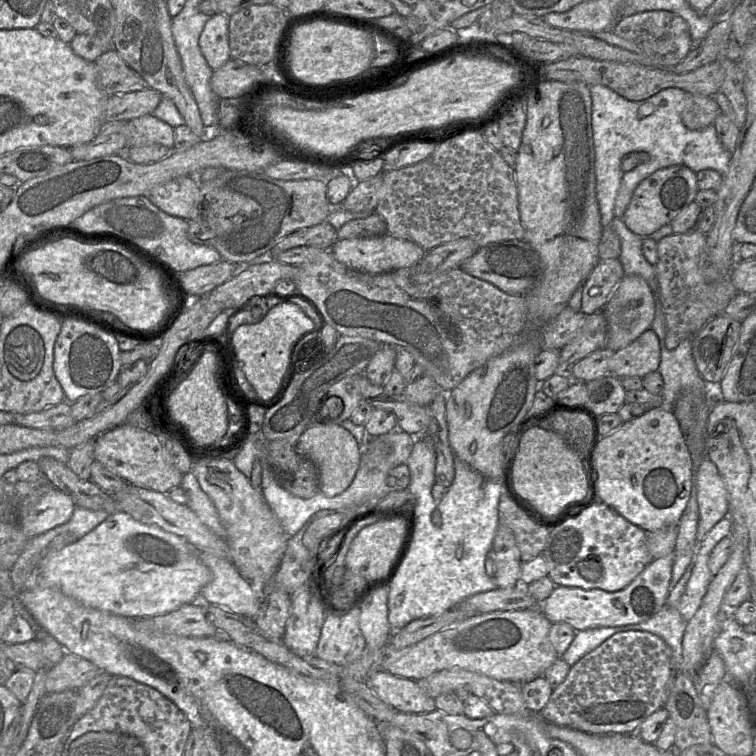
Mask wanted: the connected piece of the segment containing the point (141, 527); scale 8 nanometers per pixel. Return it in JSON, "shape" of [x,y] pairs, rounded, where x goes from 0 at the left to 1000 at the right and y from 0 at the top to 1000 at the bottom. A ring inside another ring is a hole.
{"shape":[[[153,676],[108,712],[61,734],[44,754],[33,779],[70,776],[115,803],[172,819],[192,819],[225,811],[246,799],[262,798],[266,780],[278,767],[276,751],[241,710]]]}

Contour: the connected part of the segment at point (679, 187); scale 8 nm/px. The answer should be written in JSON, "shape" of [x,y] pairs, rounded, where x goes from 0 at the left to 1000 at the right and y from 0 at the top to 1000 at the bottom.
{"shape":[[[905,218],[872,224],[845,242],[823,287],[829,302],[847,313],[856,313],[886,294],[919,266],[921,229]]]}

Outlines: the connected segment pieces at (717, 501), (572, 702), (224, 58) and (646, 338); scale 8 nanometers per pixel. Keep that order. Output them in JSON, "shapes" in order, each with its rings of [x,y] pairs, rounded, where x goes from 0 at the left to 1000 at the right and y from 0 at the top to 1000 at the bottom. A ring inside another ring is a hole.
{"shapes":[[[[933,606],[918,627],[925,669],[921,716],[926,718],[942,697],[964,681],[963,649],[947,615]]],[[[829,835],[815,837],[792,856],[770,869],[754,884],[749,898],[730,915],[722,934],[710,946],[726,956],[747,960],[779,971],[840,971],[845,960],[866,940],[878,935],[885,914],[890,906],[890,886],[888,876],[888,861],[882,852],[873,843],[848,835]]],[[[288,17],[276,22],[263,48],[263,62],[283,94],[304,78],[302,52],[303,21]]],[[[862,435],[851,439],[806,475],[806,493],[817,500],[845,497],[870,489],[874,478],[872,447]]]]}

